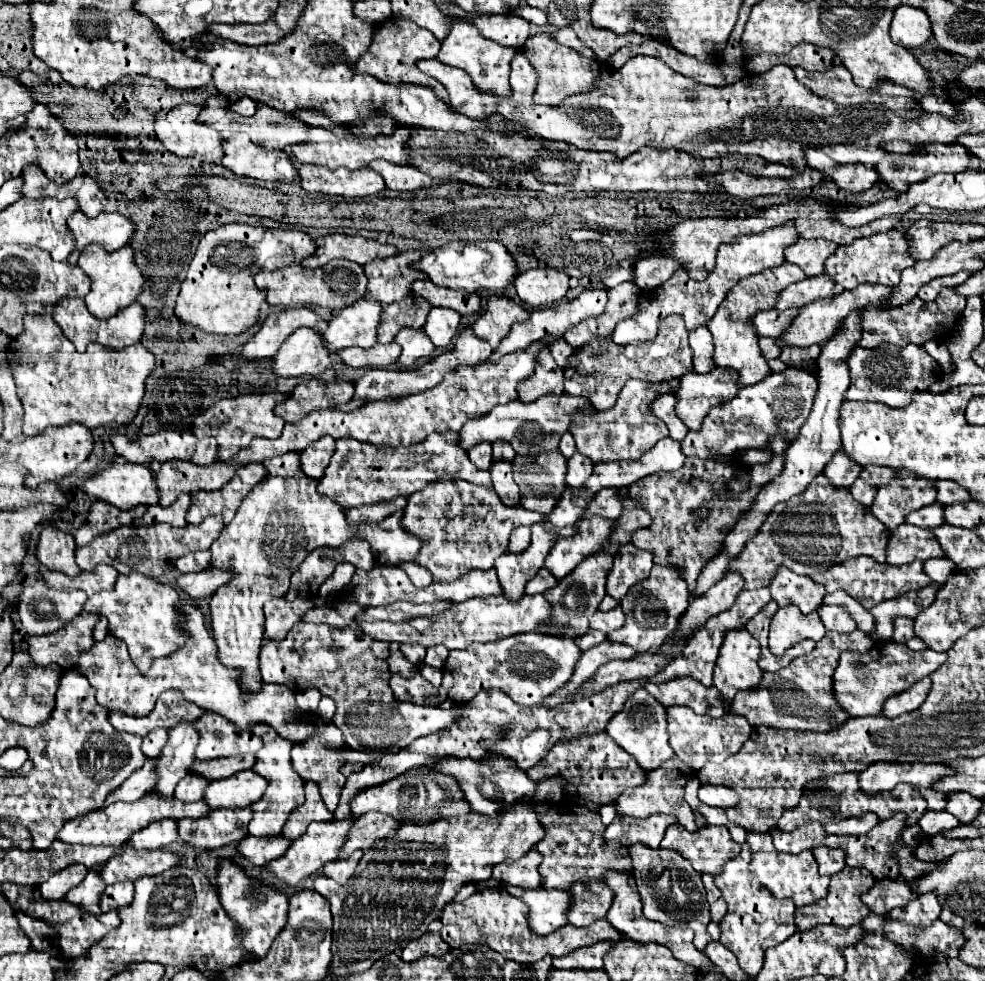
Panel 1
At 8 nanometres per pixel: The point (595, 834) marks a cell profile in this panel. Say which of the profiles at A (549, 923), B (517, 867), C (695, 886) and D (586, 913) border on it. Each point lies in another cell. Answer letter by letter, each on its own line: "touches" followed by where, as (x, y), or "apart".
A: touches (553, 888)
B: touches (539, 875)
C: touches (632, 862)
D: touches (586, 884)

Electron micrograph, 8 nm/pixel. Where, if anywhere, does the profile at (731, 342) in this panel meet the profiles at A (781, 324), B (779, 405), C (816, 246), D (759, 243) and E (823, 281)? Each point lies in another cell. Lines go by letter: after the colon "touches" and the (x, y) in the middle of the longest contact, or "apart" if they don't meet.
A: touches (754, 315)
B: touches (757, 382)
C: touches (798, 267)
D: touches (736, 283)
E: touches (785, 288)

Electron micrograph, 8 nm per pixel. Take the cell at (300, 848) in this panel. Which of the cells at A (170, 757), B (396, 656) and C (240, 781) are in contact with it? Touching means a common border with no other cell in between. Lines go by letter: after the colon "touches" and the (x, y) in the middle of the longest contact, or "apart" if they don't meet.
A: apart
B: apart
C: apart

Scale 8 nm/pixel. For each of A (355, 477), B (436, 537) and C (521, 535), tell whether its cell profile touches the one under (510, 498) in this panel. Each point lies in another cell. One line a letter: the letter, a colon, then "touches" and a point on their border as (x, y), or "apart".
A: touches (489, 478)
B: touches (500, 499)
C: apart

